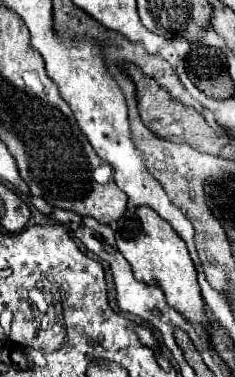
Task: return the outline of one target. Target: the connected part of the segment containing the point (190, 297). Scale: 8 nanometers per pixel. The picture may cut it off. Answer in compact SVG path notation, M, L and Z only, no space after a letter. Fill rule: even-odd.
M145 205L127 209L127 213L119 219L117 225L119 225L115 231L117 249L123 253L123 257L135 271L133 273L135 279L161 287L165 291L169 305L185 313L185 317L189 317L191 323L197 323L201 329L207 329L209 317L205 311L205 301L201 299L195 267L189 257L185 241L173 231L173 227L165 219L161 219L151 207Z

